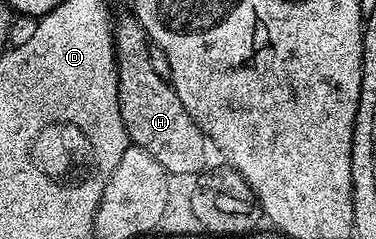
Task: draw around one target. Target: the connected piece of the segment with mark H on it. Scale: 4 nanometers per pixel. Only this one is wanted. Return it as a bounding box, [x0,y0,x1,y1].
[114,16,207,177]

